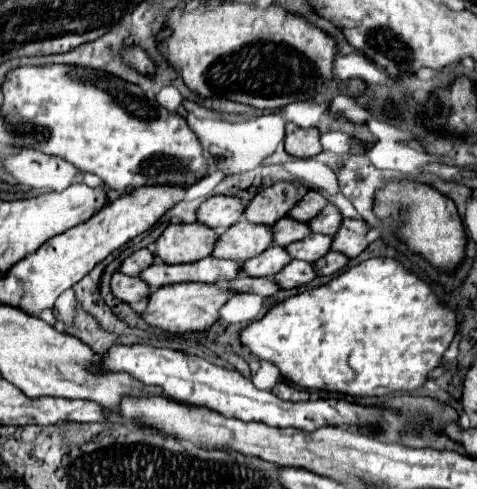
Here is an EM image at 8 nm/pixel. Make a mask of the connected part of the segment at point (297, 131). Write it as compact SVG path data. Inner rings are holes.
M287 124L285 150L297 158L309 158L309 156L319 154L323 150L319 144L319 130L317 128L301 128L297 124Z

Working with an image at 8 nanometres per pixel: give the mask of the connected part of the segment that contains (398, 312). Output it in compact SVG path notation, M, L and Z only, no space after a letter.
M369 258L369 260L365 260L365 262L345 270L341 274L337 274L337 276L333 276L327 284L321 284L321 286L317 286L313 290L305 290L305 292L297 294L297 296L291 296L291 298L275 304L273 308L267 310L267 314L261 320L241 328L239 330L239 340L241 340L241 344L245 348L251 350L253 356L257 356L261 360L267 360L267 362L273 362L279 368L283 380L289 382L289 384L293 382L295 386L301 386L301 388L307 388L307 390L309 388L313 388L313 390L327 390L327 392L337 392L337 394L347 394L347 396L385 396L389 392L411 392L411 390L417 390L419 386L423 386L423 382L427 380L427 374L441 364L441 356L449 348L449 344L451 344L451 340L455 336L455 330L457 330L457 316L455 316L455 312L443 308L437 302L437 298L431 292L427 282L419 280L413 272L405 270L393 258Z

